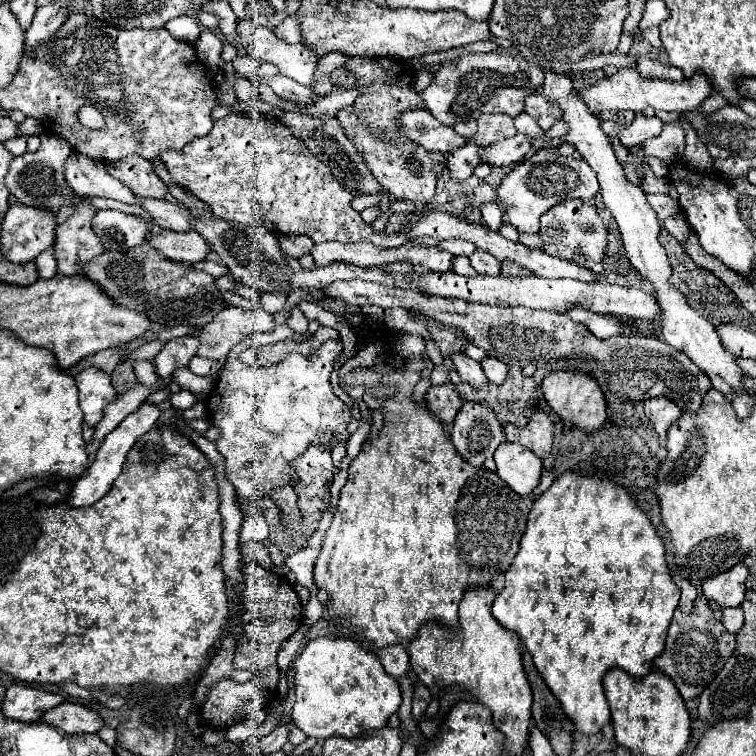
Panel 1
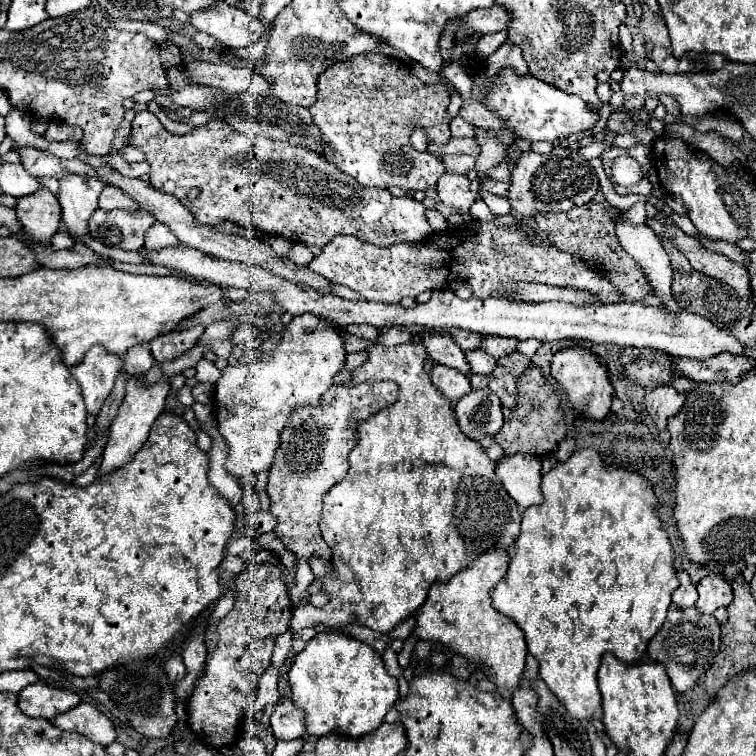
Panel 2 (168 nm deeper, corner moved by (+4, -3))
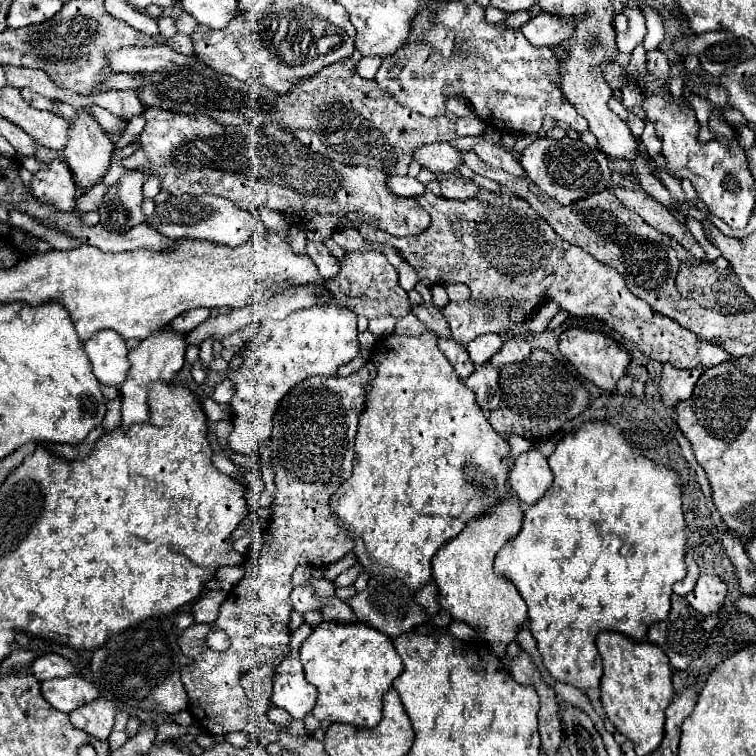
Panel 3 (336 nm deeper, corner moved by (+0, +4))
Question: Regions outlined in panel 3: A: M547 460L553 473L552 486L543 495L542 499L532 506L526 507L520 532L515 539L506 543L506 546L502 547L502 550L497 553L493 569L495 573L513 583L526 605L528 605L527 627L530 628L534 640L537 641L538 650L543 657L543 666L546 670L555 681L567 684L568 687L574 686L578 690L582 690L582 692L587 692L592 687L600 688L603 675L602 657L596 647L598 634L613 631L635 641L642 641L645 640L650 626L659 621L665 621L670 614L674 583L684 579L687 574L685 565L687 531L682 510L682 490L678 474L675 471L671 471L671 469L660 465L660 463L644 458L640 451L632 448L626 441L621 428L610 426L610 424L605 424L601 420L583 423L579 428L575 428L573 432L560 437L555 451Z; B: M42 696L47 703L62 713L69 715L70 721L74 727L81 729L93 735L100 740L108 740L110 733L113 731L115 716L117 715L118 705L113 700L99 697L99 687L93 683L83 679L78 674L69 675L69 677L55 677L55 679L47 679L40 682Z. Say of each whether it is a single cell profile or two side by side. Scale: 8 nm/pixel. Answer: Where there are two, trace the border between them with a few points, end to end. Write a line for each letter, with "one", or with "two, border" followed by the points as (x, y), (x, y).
A: one
B: two, border (99, 697), (73, 708), (67, 713)

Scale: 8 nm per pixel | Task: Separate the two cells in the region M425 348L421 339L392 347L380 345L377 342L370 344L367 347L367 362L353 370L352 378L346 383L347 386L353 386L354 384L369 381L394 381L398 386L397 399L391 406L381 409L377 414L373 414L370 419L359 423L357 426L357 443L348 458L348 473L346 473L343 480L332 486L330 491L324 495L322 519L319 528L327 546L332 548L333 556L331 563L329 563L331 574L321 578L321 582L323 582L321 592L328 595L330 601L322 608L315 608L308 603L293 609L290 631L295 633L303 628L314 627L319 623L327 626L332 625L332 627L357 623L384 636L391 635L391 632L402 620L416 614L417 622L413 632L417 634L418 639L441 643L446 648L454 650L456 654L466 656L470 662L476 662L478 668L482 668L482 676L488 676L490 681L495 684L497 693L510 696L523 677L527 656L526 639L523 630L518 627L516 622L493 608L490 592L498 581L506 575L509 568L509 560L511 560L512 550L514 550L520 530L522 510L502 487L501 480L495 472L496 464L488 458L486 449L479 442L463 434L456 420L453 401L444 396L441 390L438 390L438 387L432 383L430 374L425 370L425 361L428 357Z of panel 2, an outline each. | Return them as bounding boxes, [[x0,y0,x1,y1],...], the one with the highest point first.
[[290,339,522,636],[414,546,527,696]]

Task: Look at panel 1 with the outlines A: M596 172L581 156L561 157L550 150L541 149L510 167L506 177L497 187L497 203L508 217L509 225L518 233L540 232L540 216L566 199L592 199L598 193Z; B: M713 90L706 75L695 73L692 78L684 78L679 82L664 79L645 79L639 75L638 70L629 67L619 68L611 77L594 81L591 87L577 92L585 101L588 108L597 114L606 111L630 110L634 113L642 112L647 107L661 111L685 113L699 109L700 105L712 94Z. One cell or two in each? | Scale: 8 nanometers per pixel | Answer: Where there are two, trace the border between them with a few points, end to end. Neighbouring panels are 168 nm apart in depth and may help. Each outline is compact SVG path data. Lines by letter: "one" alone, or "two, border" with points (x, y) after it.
A: one
B: one

